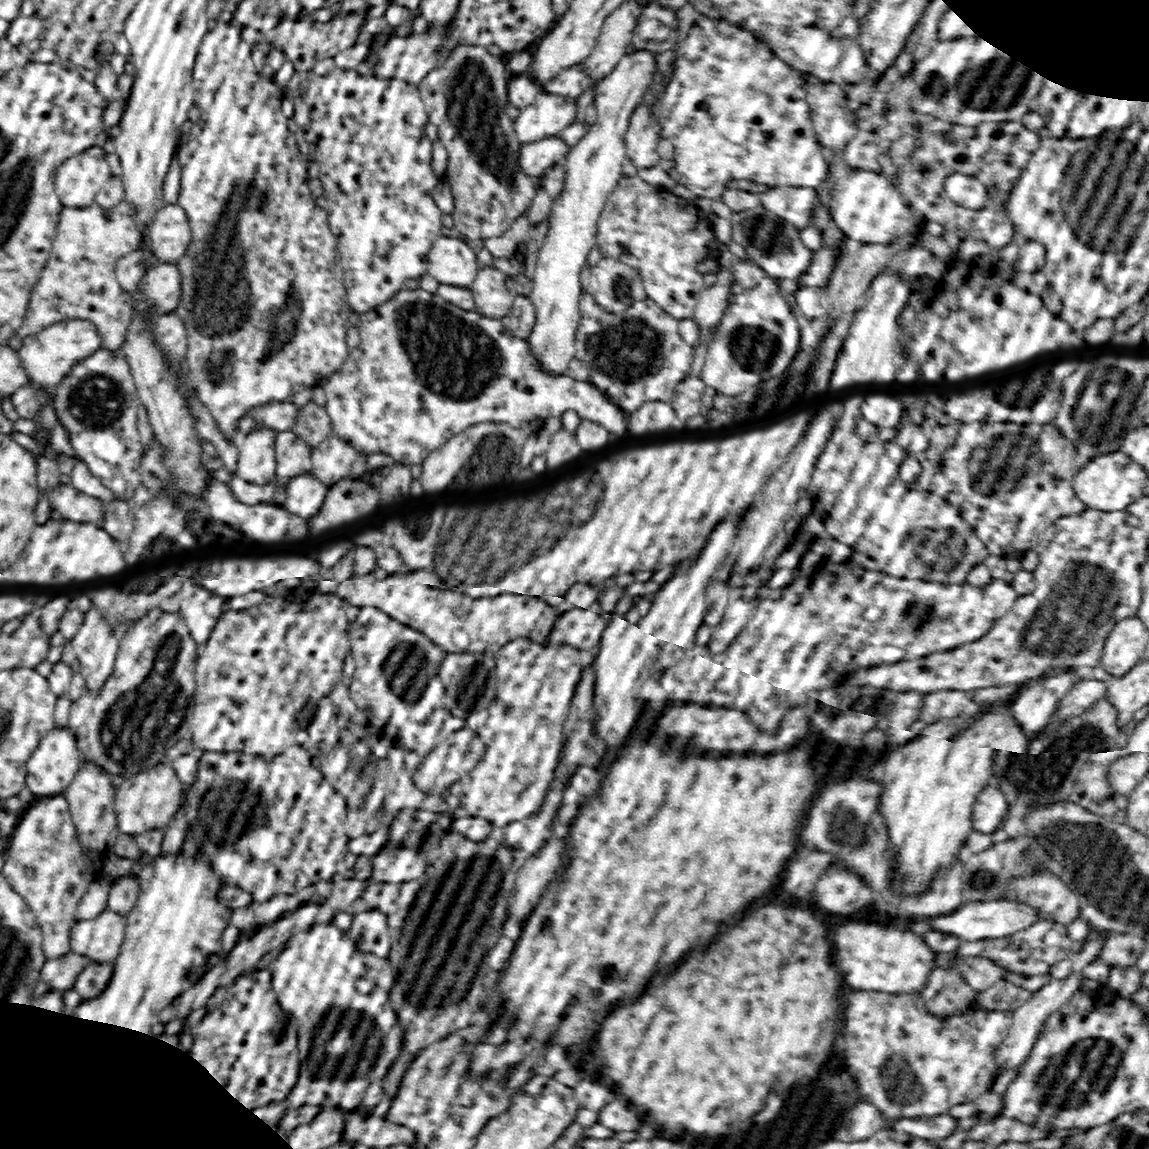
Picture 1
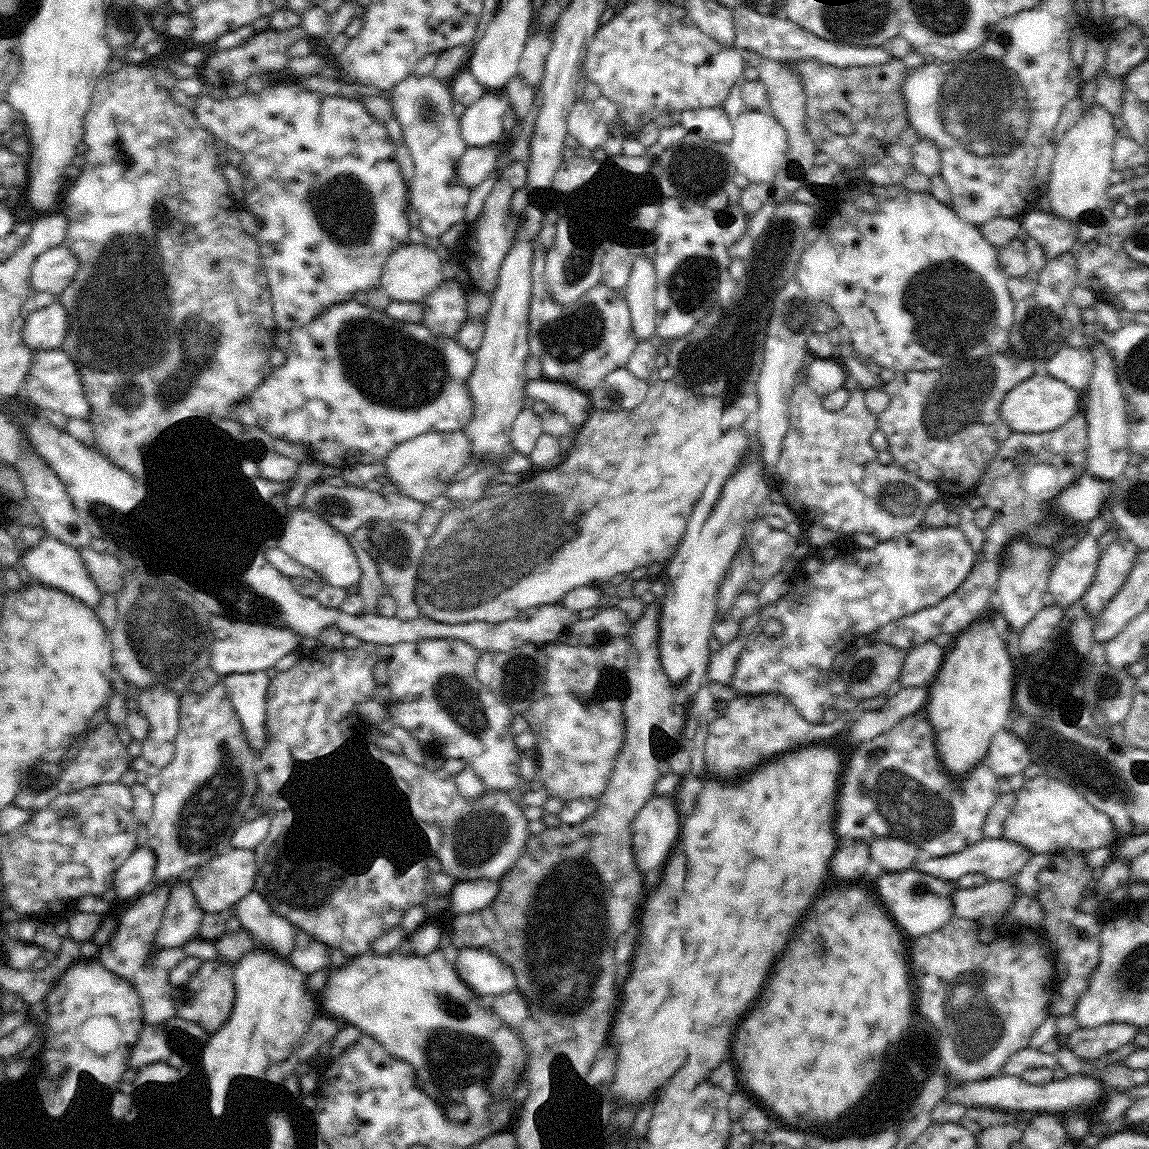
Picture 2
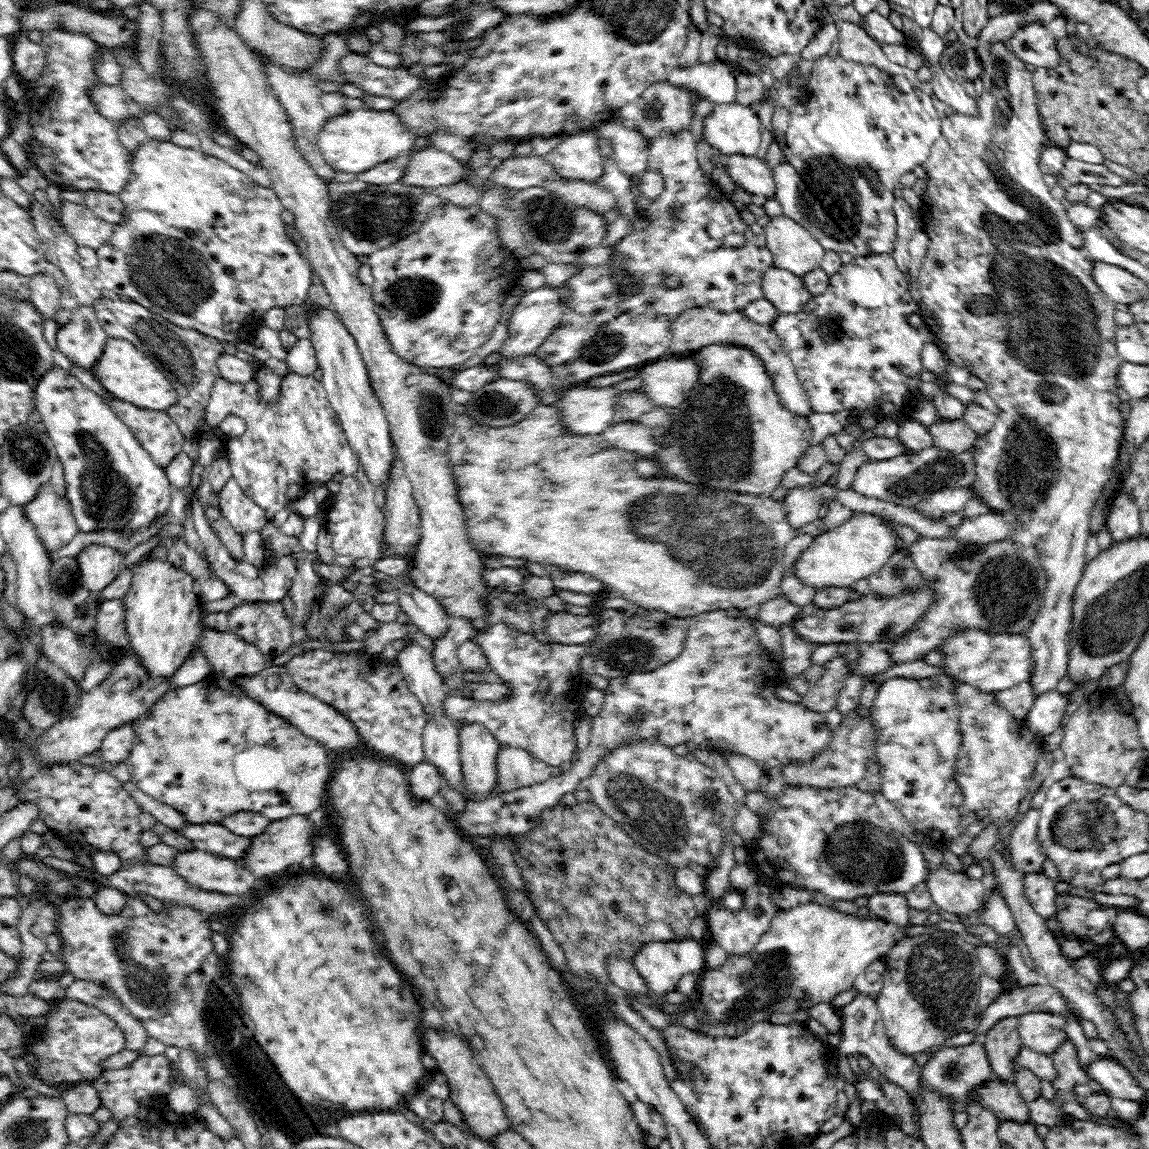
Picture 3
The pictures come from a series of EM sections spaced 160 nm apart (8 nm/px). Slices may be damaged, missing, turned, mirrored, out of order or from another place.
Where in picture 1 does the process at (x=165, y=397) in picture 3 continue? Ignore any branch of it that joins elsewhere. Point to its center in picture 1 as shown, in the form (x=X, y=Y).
(x=1111, y=481)

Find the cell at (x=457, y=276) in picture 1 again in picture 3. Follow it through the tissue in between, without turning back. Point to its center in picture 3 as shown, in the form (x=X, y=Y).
(x=792, y=247)

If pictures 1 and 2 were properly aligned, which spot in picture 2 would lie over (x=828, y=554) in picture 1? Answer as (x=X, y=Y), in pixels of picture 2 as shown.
(x=807, y=544)

